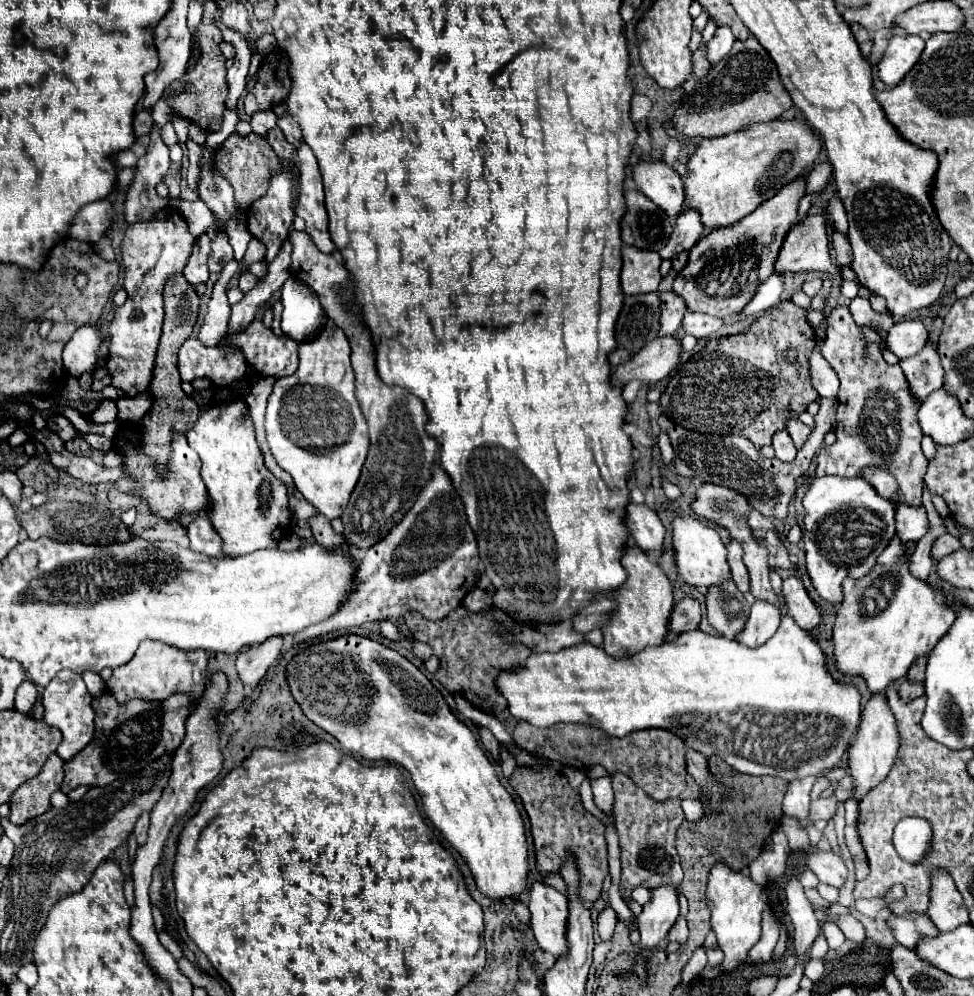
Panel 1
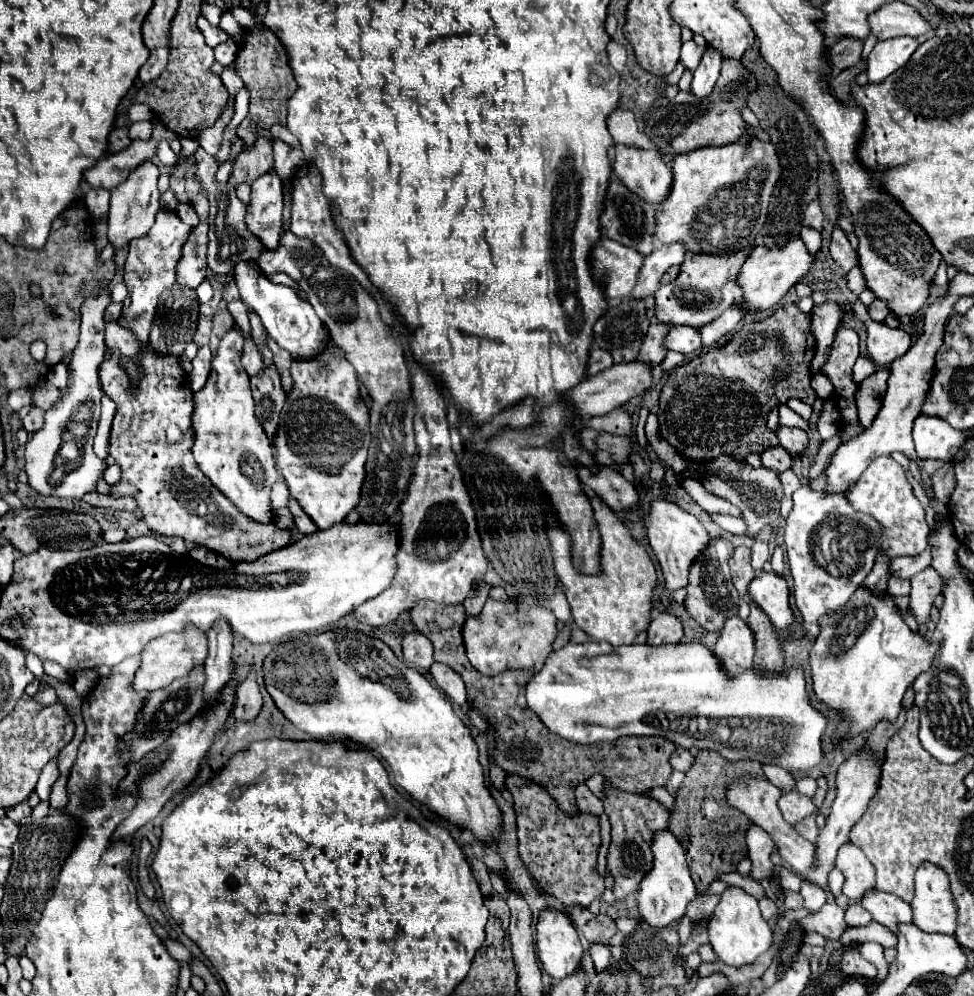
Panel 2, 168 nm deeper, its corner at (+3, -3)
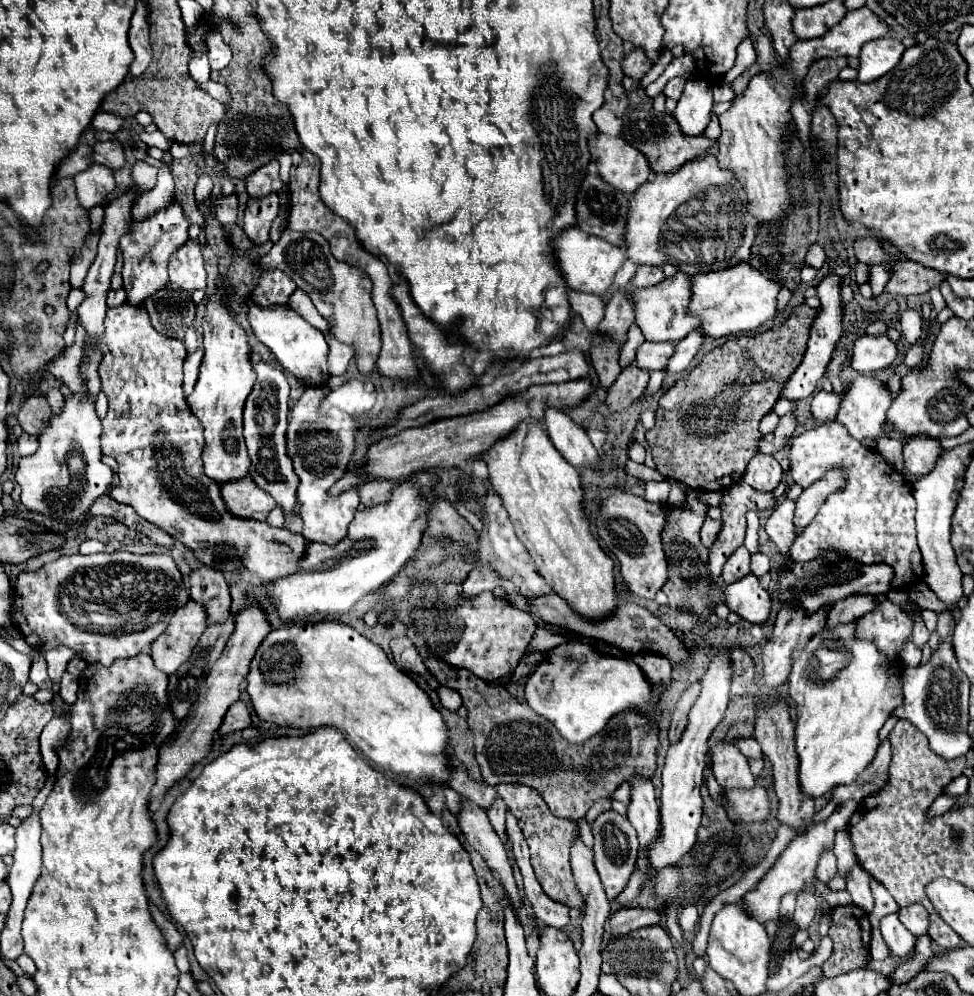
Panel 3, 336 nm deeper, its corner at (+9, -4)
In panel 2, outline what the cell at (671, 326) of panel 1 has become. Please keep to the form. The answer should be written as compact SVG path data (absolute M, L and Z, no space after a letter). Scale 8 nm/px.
M653 323L649 327L649 333L647 333L645 341L643 341L643 347L641 347L637 359L639 361L649 361L653 365L659 365L665 359L665 355L667 355L667 349L663 349L663 341L665 341L667 333L669 333L667 325Z

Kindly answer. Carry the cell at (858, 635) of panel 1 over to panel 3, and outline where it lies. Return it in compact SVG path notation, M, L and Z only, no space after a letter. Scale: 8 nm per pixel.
M839 624L833 630L821 630L813 636L815 646L823 640L833 640L839 650L847 650L847 666L839 670L827 684L811 680L809 662L813 650L807 648L795 656L789 674L789 696L797 710L795 750L799 756L799 786L809 798L821 798L841 784L853 782L875 758L879 746L879 730L891 710L903 702L901 678L891 674L883 664L885 656L871 644L855 638L855 624Z

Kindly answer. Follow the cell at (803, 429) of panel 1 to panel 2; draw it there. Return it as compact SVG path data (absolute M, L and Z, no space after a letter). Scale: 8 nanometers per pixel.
M779 425L775 433L777 433L777 437L779 437L779 443L781 443L791 455L803 455L803 453L807 451L809 437L807 437L807 433L805 433L803 429Z

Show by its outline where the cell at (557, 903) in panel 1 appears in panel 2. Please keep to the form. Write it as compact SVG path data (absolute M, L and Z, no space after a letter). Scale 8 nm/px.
M543 909L539 913L535 931L537 955L543 963L543 969L553 979L571 975L581 961L583 947L569 917L557 909Z

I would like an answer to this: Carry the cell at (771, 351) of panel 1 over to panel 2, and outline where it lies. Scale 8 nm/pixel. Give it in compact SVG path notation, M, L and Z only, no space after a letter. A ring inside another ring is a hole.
M795 303L779 307L771 317L747 325L747 333L737 331L723 347L711 349L669 373L657 411L661 437L695 461L721 453L735 453L737 457L763 453L767 447L777 445L777 435L767 427L769 411L789 397L799 397L809 405L815 401L813 389L803 379L809 379L809 373L789 373L783 387L767 389L773 379L771 367L809 367L813 357L811 315L801 313ZM775 391L781 391L783 397L779 399Z

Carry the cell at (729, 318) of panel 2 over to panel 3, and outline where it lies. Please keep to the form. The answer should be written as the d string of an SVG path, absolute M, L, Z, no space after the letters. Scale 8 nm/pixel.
M693 330L685 340L677 342L677 344L675 344L673 358L669 358L669 362L667 362L667 366L665 366L665 372L667 372L667 374L679 374L679 372L683 372L683 370L691 364L693 356L697 354L697 350L699 350L699 346L703 344L703 340L705 340L705 338L703 338L697 330Z

